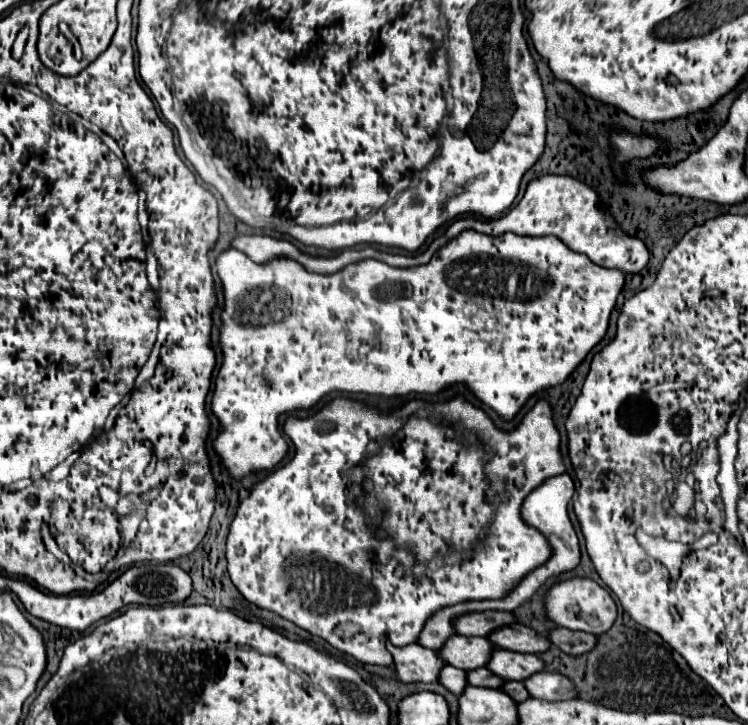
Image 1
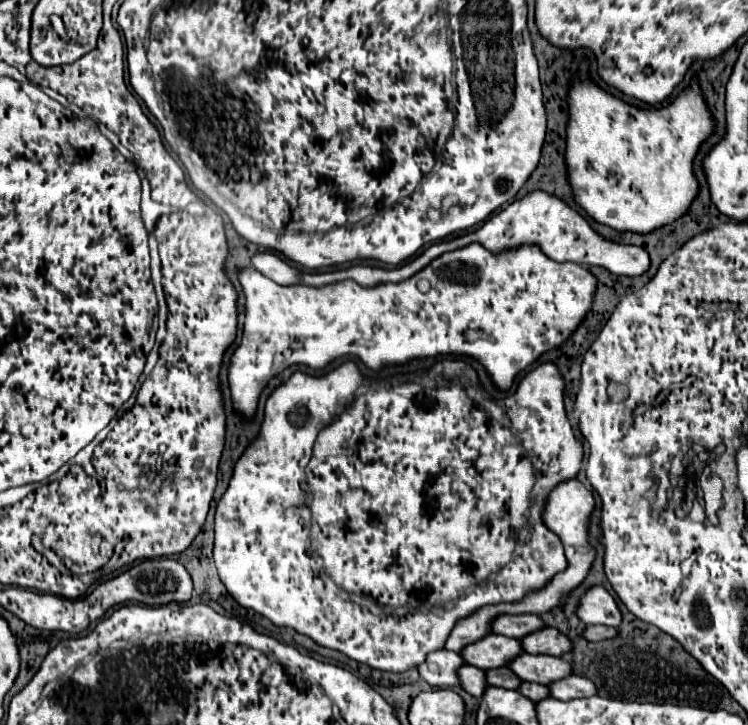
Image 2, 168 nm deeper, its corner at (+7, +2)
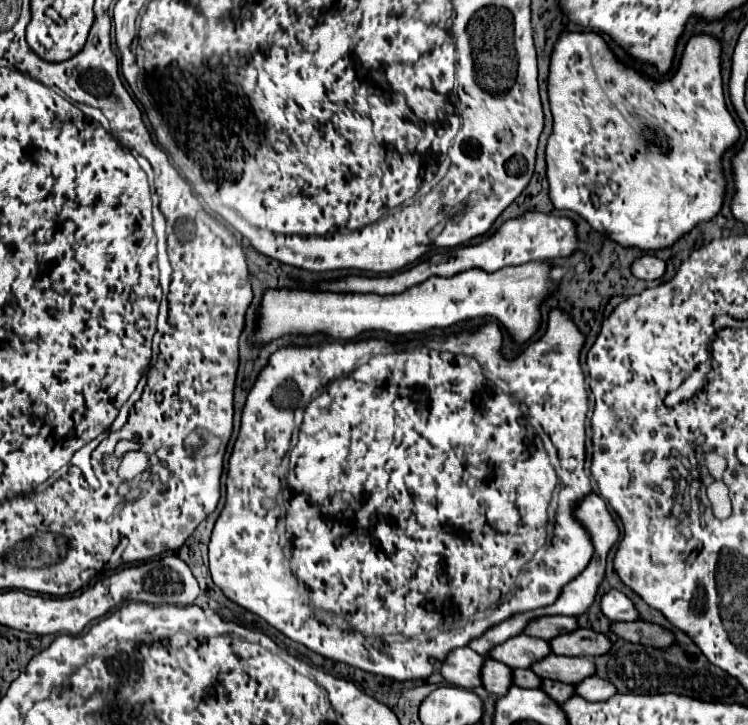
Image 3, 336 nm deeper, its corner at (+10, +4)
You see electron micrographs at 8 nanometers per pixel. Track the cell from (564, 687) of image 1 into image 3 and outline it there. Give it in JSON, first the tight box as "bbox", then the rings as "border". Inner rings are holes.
{"bbox":[576,676,618,702],"border":[[[592,676],[592,678],[586,678],[584,682],[580,682],[576,686],[576,694],[582,696],[582,698],[586,698],[586,700],[590,700],[590,702],[604,702],[610,696],[618,694],[618,690],[608,680]]]}

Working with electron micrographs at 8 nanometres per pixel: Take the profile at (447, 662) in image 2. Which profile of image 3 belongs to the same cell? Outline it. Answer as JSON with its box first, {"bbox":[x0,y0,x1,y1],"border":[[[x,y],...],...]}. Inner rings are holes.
{"bbox":[438,648,486,688],"border":[[[456,648],[450,652],[438,674],[442,674],[450,684],[456,684],[460,688],[476,688],[482,686],[480,670],[484,662],[486,658],[474,652],[472,648]]]}

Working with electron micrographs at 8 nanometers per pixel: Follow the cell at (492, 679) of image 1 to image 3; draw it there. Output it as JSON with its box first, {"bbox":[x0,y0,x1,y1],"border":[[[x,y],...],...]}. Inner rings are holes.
{"bbox":[514,670,542,688],"border":[[[514,670],[514,684],[520,688],[540,688],[542,678],[538,678],[532,670]]]}

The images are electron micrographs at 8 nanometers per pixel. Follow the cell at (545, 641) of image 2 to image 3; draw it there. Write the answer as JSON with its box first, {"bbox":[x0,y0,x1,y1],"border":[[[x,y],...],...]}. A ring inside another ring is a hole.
{"bbox":[550,630,612,656],"border":[[[574,630],[570,634],[562,634],[554,640],[550,640],[554,654],[566,654],[566,656],[604,656],[610,652],[612,642],[606,634],[594,632],[594,630]]]}

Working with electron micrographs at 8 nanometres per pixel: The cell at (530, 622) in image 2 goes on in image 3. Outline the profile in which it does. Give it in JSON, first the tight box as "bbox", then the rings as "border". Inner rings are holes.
{"bbox":[526,616,578,640],"border":[[[544,616],[534,620],[528,628],[526,634],[528,636],[538,636],[542,640],[552,640],[560,634],[568,634],[572,630],[578,630],[578,618],[574,616]]]}

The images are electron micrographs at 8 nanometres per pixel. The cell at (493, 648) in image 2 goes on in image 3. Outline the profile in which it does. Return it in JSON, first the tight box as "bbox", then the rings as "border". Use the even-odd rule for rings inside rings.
{"bbox":[490,636,552,668],"border":[[[514,636],[494,648],[490,656],[494,660],[500,660],[504,664],[510,664],[510,668],[530,668],[534,662],[546,658],[552,654],[552,648],[546,640],[538,640],[534,636]]]}

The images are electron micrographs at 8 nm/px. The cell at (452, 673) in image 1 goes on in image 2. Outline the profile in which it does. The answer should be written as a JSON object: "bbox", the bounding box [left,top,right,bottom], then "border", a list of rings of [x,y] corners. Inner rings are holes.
{"bbox":[457,666,487,698],"border":[[[461,666],[461,670],[457,670],[457,678],[459,678],[461,688],[475,698],[481,698],[483,690],[487,688],[485,672],[475,666]]]}

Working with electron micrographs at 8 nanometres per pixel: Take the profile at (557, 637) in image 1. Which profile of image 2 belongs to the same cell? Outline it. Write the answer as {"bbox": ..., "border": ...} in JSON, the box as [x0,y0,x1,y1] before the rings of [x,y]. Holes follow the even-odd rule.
{"bbox":[583,626,617,642],"border":[[[587,626],[585,632],[583,632],[583,638],[587,642],[599,642],[599,640],[605,640],[605,638],[613,638],[617,634],[615,628],[609,628],[609,626]]]}

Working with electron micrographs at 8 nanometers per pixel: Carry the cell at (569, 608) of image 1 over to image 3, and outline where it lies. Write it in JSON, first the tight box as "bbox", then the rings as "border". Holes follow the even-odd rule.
{"bbox":[602,590,640,622],"border":[[[610,590],[608,594],[604,594],[602,612],[612,622],[628,622],[628,620],[640,618],[634,602],[624,592],[618,592],[618,590]]]}

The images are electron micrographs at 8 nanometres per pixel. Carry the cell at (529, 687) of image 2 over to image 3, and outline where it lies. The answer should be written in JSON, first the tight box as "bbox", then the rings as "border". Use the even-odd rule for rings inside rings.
{"bbox":[542,680,574,704],"border":[[[544,680],[542,682],[542,690],[552,698],[556,700],[558,704],[564,704],[570,696],[574,696],[574,684],[562,684],[562,682],[556,682],[556,680]]]}

